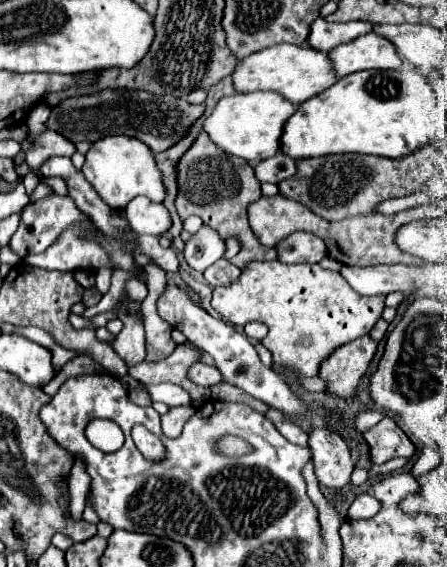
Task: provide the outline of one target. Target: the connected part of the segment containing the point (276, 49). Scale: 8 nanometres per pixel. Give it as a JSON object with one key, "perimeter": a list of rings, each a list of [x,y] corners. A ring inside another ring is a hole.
{"perimeter":[[[273,45],[263,51],[251,53],[249,57],[241,59],[233,73],[233,83],[239,93],[249,93],[249,91],[277,91],[285,99],[301,105],[307,99],[319,95],[321,91],[329,89],[331,85],[337,83],[337,75],[333,69],[333,63],[327,53],[315,51],[309,45]]]}

